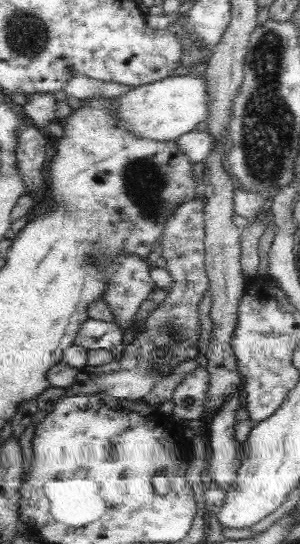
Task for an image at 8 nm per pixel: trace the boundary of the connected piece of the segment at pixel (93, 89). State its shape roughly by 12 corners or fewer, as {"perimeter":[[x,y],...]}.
{"perimeter":[[76,71],[64,92],[82,100],[94,95],[118,97],[135,86],[92,80]]}

